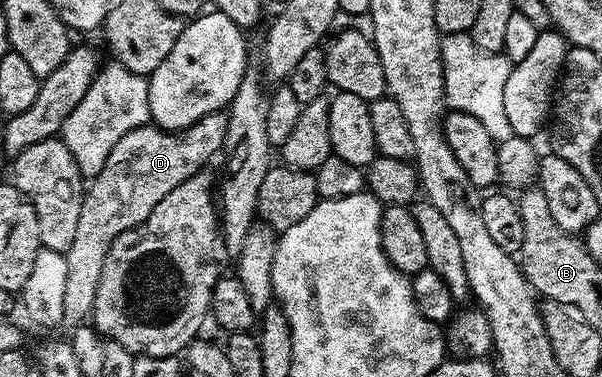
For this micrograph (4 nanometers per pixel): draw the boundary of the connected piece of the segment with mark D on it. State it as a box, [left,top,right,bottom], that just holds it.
[63,110,227,327]

